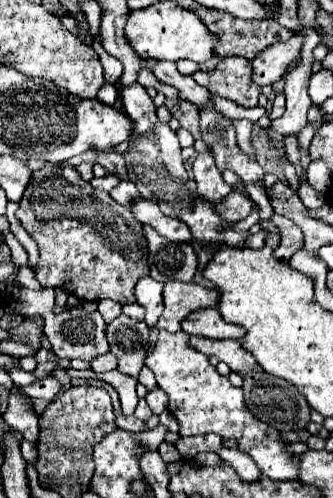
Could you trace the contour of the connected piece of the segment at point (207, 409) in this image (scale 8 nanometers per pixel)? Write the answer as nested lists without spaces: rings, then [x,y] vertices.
[[[160,330],[158,342],[150,356],[146,358],[146,366],[154,372],[158,386],[170,398],[170,412],[180,422],[180,436],[198,436],[198,434],[218,434],[222,438],[234,438],[238,448],[248,454],[262,474],[272,480],[298,480],[300,460],[296,454],[286,450],[280,432],[260,422],[252,412],[246,410],[242,388],[234,388],[226,376],[220,376],[218,370],[208,362],[208,356],[192,350],[188,346],[188,334],[172,334]]]

